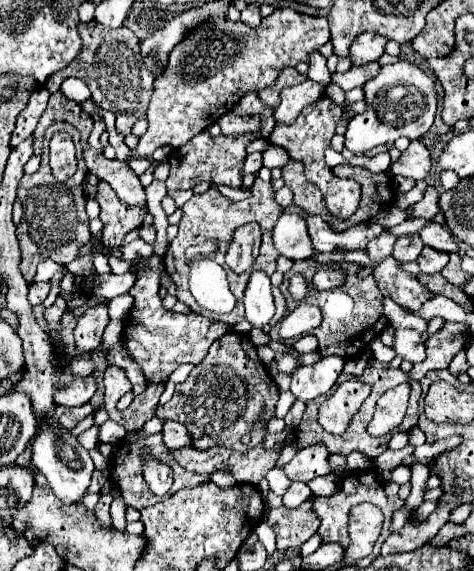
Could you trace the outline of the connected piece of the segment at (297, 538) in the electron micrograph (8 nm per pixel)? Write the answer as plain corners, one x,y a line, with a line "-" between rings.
312,498
300,508
288,509
285,506
268,511
268,524
276,532
276,548
286,552
302,546
318,528
316,514
312,512

